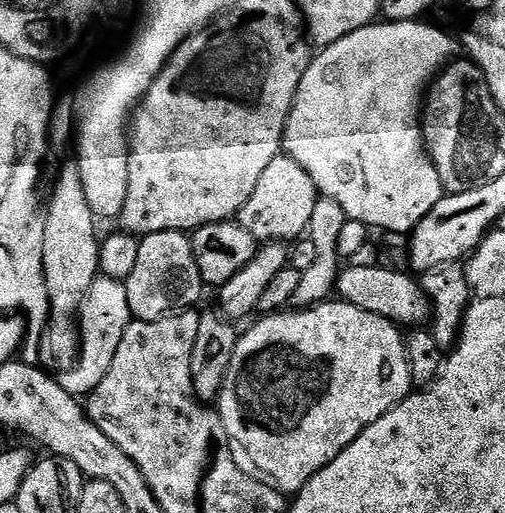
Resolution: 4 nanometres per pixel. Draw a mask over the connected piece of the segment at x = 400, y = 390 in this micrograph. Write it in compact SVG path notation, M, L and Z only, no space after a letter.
M330 300L320 302L317 306L293 308L288 312L271 314L260 320L262 322L255 323L246 334L244 331L238 337L235 356L231 356L231 364L227 370L227 376L223 380L223 388L221 395L217 397L215 409L221 418L230 443L242 455L245 453L249 457L248 465L250 467L253 465L252 469L258 475L268 479L282 494L296 496L319 471L327 468L327 464L331 464L331 460L335 460L335 456L339 456L339 452L347 449L365 429L371 424L375 424L375 420L382 418L388 410L392 410L404 398L409 397L413 386L413 378L409 374L409 351L406 339L396 322L387 320L383 316L375 316L371 312L363 312L363 308L355 308L350 302Z

